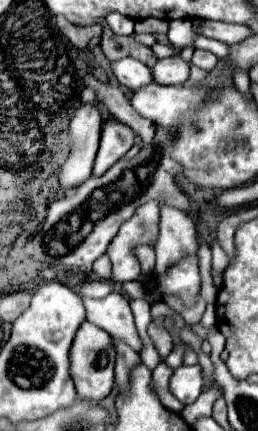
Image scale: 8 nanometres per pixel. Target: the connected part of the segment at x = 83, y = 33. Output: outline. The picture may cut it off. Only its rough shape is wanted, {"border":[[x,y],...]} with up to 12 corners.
{"border":[[57,16],[57,28],[79,50],[101,36],[99,24],[77,26]]}

